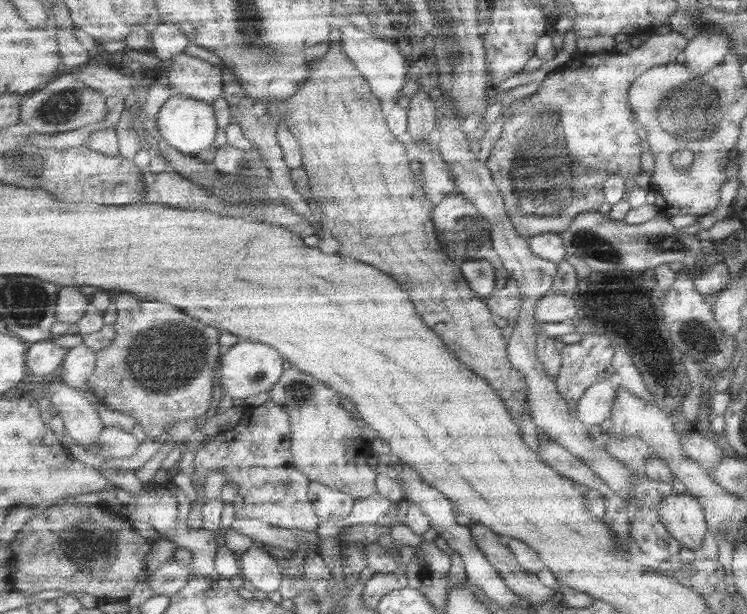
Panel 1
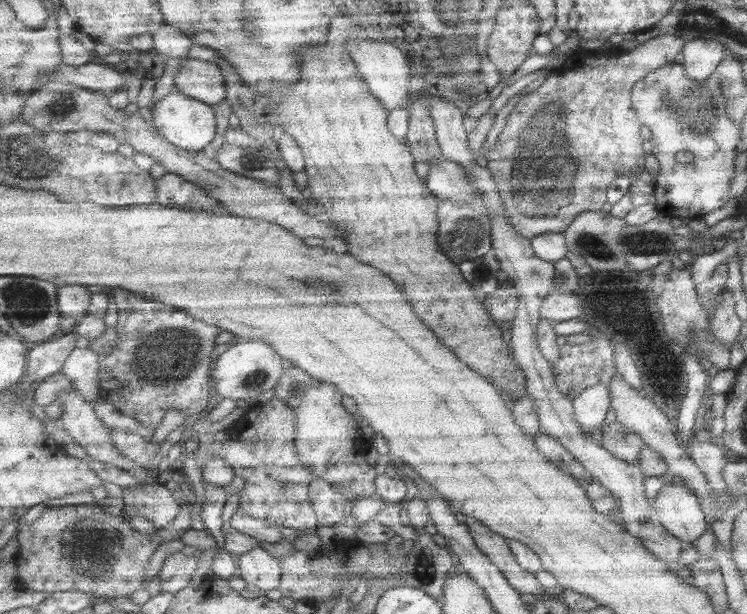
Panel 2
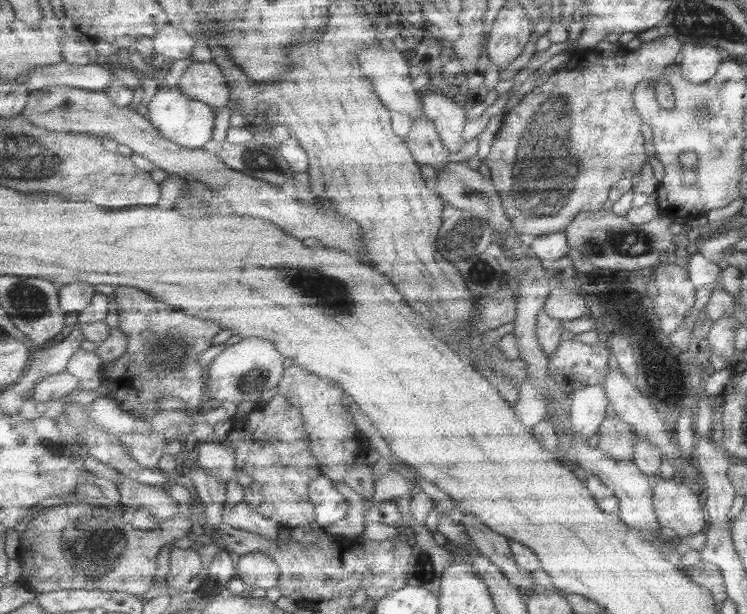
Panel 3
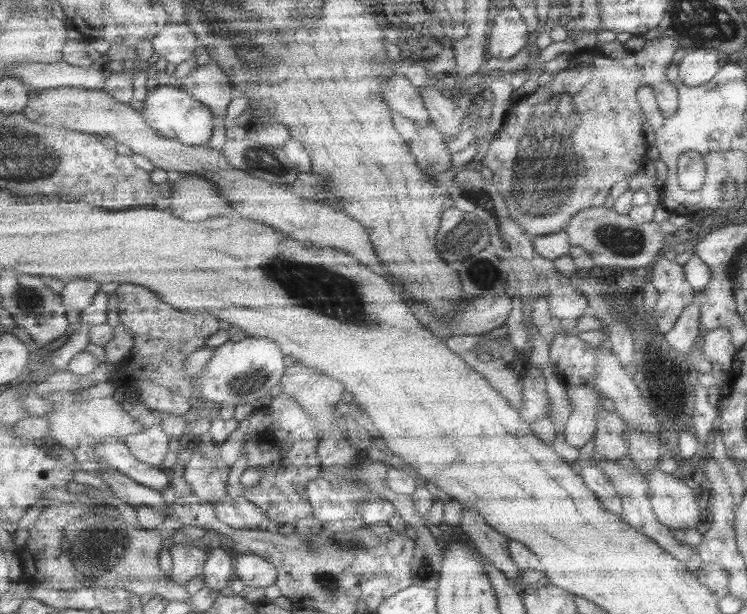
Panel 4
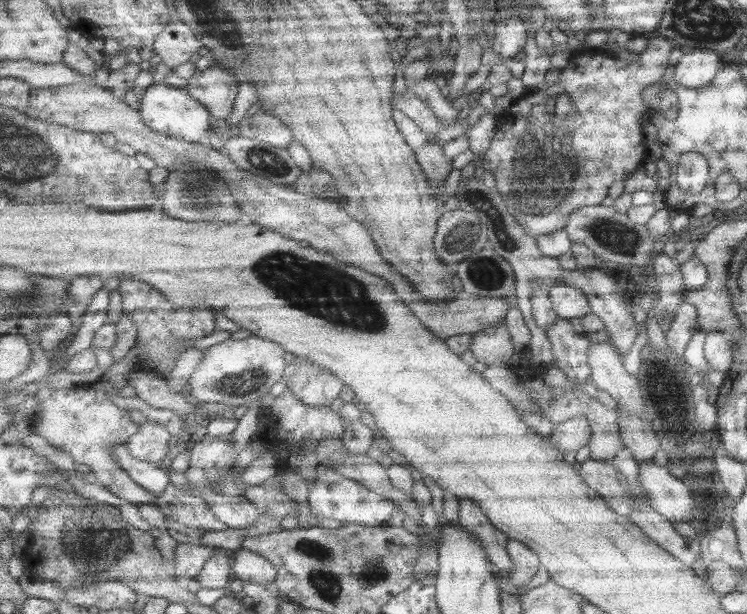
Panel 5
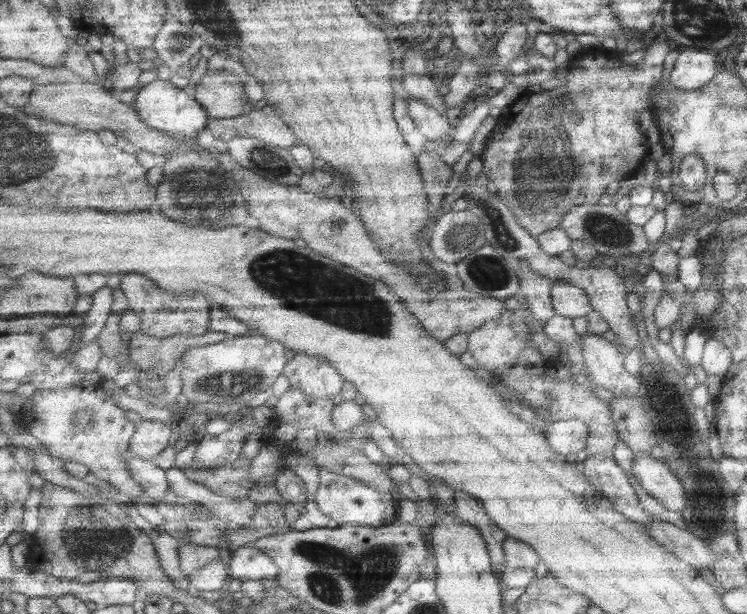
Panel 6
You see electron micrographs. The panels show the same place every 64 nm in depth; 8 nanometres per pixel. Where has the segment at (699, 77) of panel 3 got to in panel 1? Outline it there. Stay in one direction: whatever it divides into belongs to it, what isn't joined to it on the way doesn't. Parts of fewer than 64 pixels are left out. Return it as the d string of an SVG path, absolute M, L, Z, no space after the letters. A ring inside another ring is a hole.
M697 34L689 40L685 50L685 64L693 76L709 74L713 68L725 60L729 50L729 40L723 34Z

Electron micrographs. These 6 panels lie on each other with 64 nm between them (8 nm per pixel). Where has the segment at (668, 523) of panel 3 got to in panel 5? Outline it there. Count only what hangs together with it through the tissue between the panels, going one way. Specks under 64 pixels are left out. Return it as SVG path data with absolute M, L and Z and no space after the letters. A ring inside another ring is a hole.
M647 460L639 462L639 482L653 510L661 512L671 522L691 520L691 508L695 504L689 496L687 480L679 480L667 468L653 464L653 460Z

